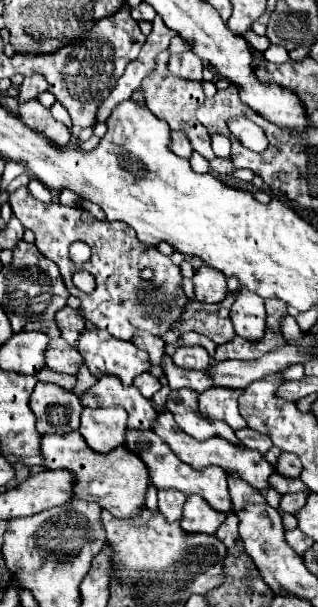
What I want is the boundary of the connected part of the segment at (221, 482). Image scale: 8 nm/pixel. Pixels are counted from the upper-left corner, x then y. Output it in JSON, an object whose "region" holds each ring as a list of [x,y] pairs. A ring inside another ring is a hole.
{"region":[[[128,430],[126,432],[126,446],[132,452],[138,452],[140,458],[146,462],[148,470],[150,470],[150,478],[154,482],[156,488],[174,488],[184,492],[186,496],[190,494],[198,494],[202,496],[214,510],[230,514],[232,512],[232,500],[230,500],[230,492],[228,492],[228,472],[222,468],[204,468],[204,470],[194,470],[188,464],[182,464],[182,460],[178,460],[174,456],[174,452],[170,452],[168,444],[162,442],[160,436],[156,436],[152,430]]]}

